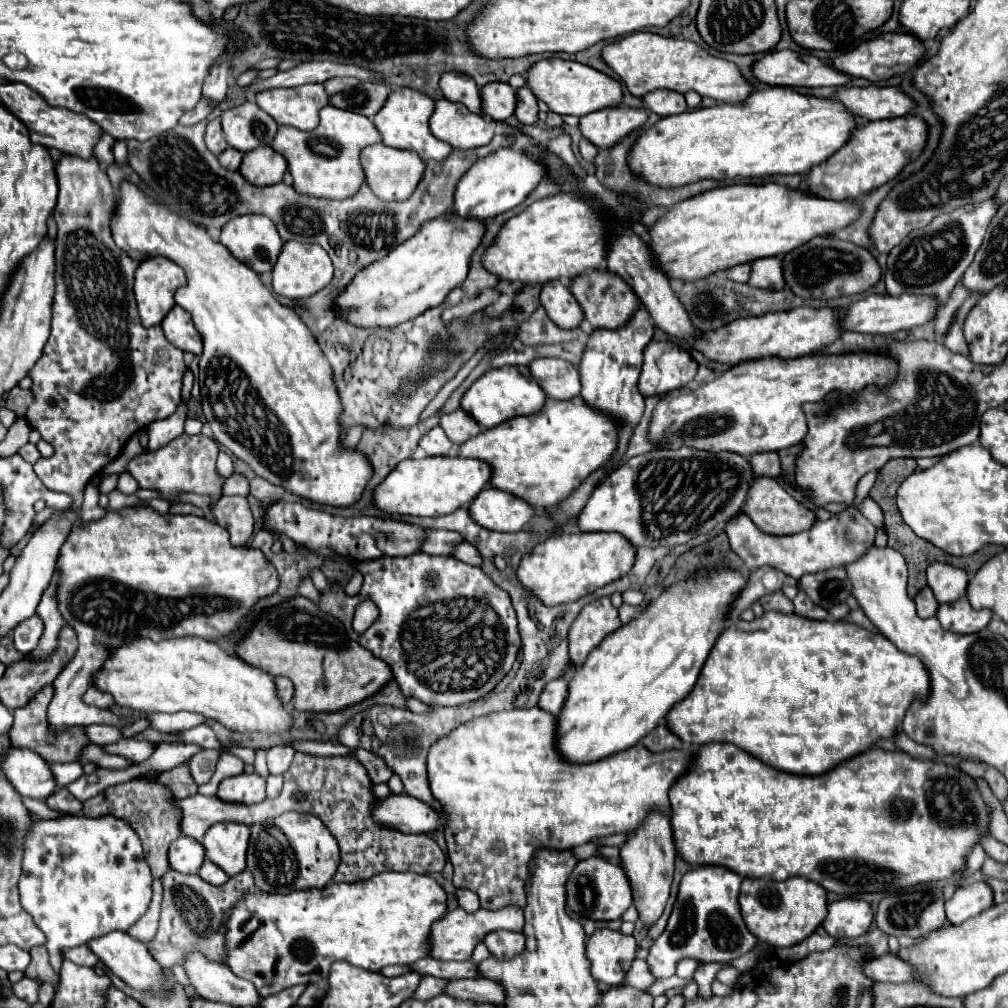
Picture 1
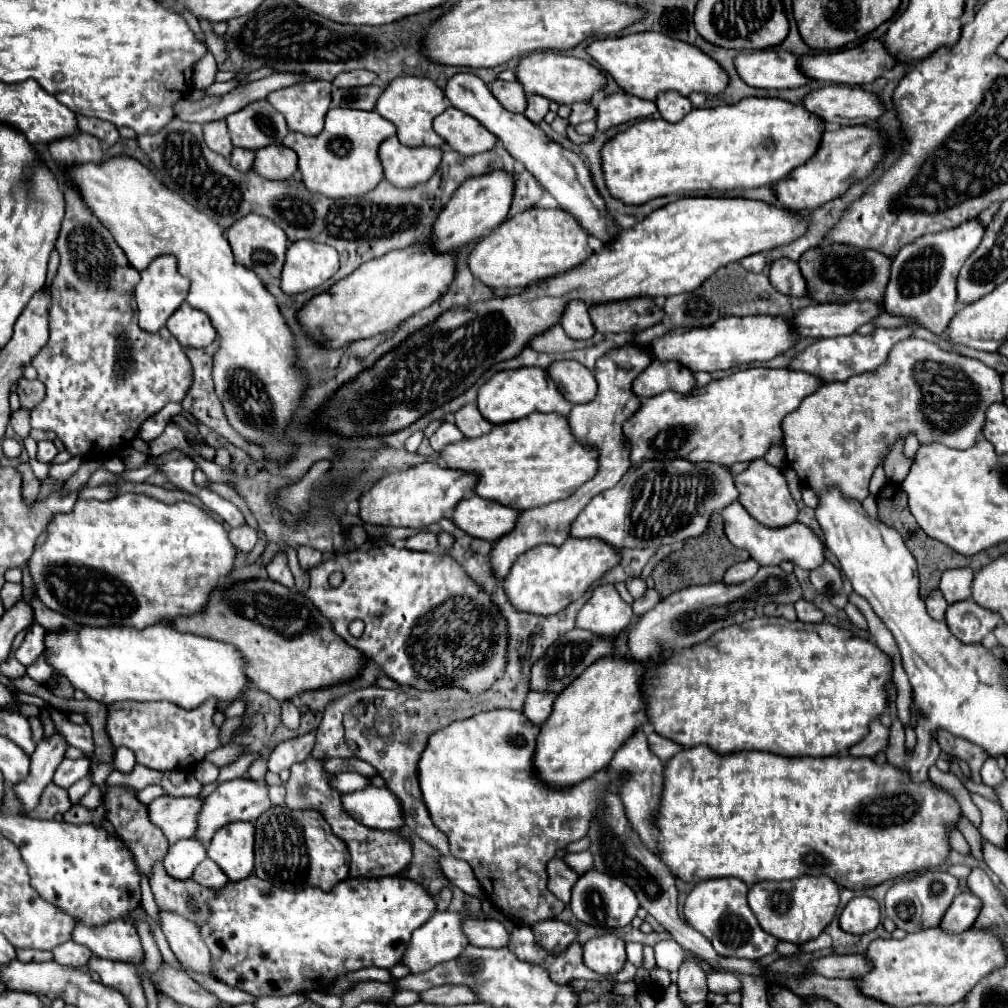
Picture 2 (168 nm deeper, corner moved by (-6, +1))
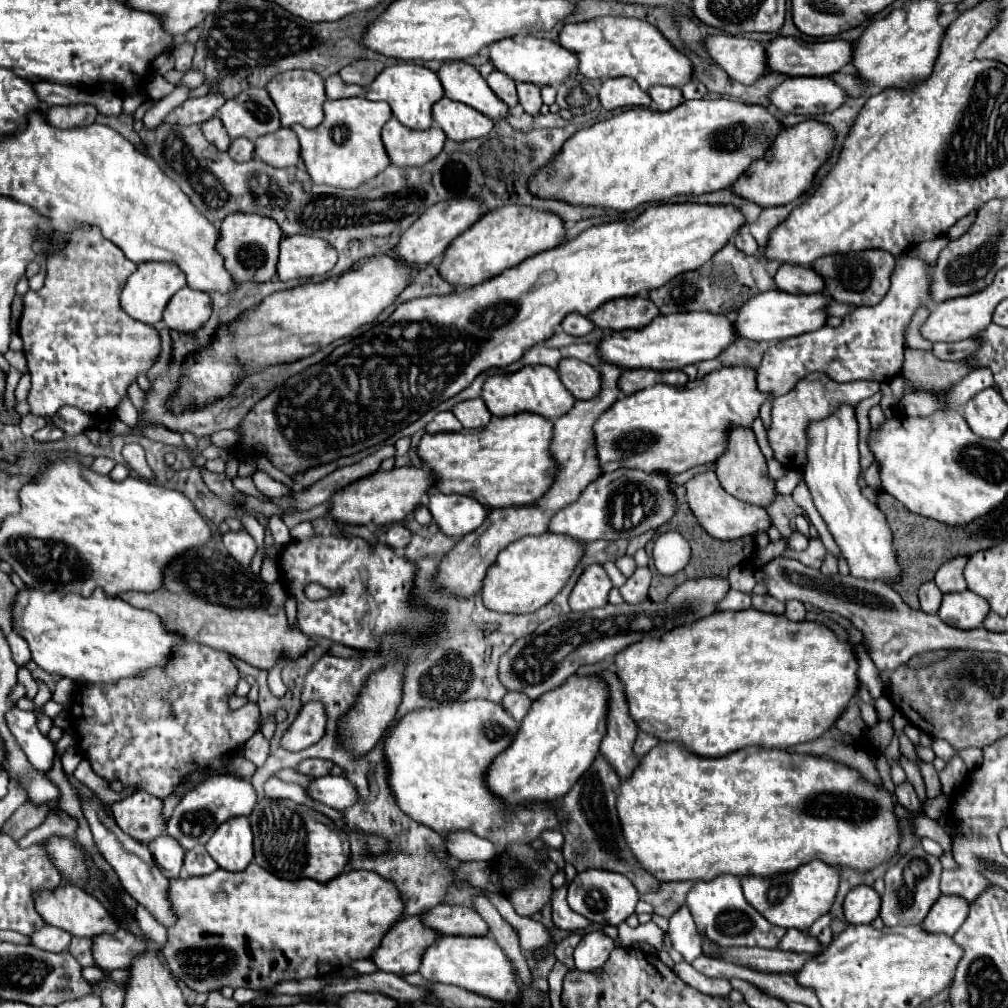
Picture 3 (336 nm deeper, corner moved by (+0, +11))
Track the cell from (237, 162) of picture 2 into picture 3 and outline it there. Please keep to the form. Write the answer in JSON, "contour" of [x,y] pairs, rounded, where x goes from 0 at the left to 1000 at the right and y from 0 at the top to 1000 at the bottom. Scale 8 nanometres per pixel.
{"contour":[[[232,138],[230,140],[230,144],[228,144],[228,148],[226,148],[226,154],[232,158],[232,160],[236,160],[236,162],[240,162],[240,160],[248,160],[250,156],[252,156],[252,142],[250,140],[244,140],[244,138]]]}

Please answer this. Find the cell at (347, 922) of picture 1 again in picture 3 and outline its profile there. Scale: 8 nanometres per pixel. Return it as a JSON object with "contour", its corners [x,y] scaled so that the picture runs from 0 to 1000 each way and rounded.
{"contour":[[[248,856],[244,860],[244,864],[240,864],[240,866],[228,866],[222,862],[214,862],[212,866],[200,868],[200,870],[177,870],[177,872],[169,874],[167,894],[169,894],[171,906],[175,908],[175,916],[171,920],[167,920],[167,934],[161,939],[161,947],[163,947],[165,959],[169,961],[173,971],[177,975],[183,975],[187,981],[190,981],[194,985],[218,983],[220,979],[230,979],[230,981],[262,979],[262,981],[266,981],[280,971],[321,969],[321,967],[333,965],[339,957],[345,957],[351,951],[365,951],[367,943],[371,943],[371,939],[375,939],[375,934],[379,934],[379,930],[383,928],[383,922],[387,922],[387,918],[391,918],[395,914],[395,890],[391,890],[391,878],[387,878],[385,874],[379,874],[379,870],[371,870],[371,866],[363,866],[363,864],[341,864],[339,868],[331,870],[325,876],[315,876],[312,872],[284,874],[284,872],[276,872],[274,868],[256,860],[254,856]]]}

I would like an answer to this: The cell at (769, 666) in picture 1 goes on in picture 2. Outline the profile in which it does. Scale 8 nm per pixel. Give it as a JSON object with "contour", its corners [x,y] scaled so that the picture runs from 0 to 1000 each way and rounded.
{"contour":[[[748,612],[740,615],[736,620],[722,622],[718,626],[710,626],[706,634],[692,638],[690,642],[669,646],[665,652],[655,654],[651,664],[645,664],[639,672],[639,691],[643,699],[643,713],[651,727],[663,731],[677,741],[688,739],[702,739],[710,747],[724,747],[724,745],[762,745],[768,749],[778,751],[821,751],[829,747],[837,747],[849,737],[853,737],[863,723],[867,713],[873,713],[881,701],[881,686],[879,680],[885,676],[885,654],[877,646],[869,642],[869,638],[861,634],[853,634],[845,630],[841,624],[823,620],[823,618],[796,618],[796,616],[782,616],[778,612]]]}

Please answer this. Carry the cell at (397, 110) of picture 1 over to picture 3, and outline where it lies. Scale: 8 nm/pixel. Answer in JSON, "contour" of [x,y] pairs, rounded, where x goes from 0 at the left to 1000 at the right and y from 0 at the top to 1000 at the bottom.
{"contour":[[[393,63],[383,66],[363,88],[363,98],[383,100],[391,116],[407,128],[425,128],[429,124],[429,104],[438,96],[440,88],[435,74],[429,68],[413,63]]]}

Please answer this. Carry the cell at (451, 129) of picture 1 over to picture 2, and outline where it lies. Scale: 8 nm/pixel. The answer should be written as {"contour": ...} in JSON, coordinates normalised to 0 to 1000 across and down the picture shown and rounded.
{"contour":[[[444,106],[431,118],[431,128],[456,154],[472,154],[490,146],[492,134],[478,126],[470,116]]]}

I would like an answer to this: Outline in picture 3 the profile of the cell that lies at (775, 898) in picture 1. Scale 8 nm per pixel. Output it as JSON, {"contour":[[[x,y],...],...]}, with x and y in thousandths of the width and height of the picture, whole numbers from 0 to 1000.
{"contour":[[[812,852],[784,864],[784,866],[774,866],[766,870],[750,870],[742,868],[736,870],[736,882],[740,894],[754,906],[758,908],[766,918],[778,920],[778,922],[796,922],[800,924],[812,910],[823,904],[827,890],[831,886],[831,860],[819,858]]]}

